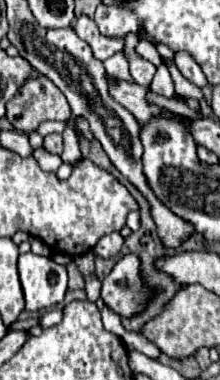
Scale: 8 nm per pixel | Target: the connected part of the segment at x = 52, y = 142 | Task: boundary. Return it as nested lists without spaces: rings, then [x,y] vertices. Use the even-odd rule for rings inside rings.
[[[48,134],[48,136],[44,136],[44,148],[48,150],[48,152],[52,152],[52,154],[62,154],[62,148],[64,148],[64,144],[62,144],[62,134]]]

